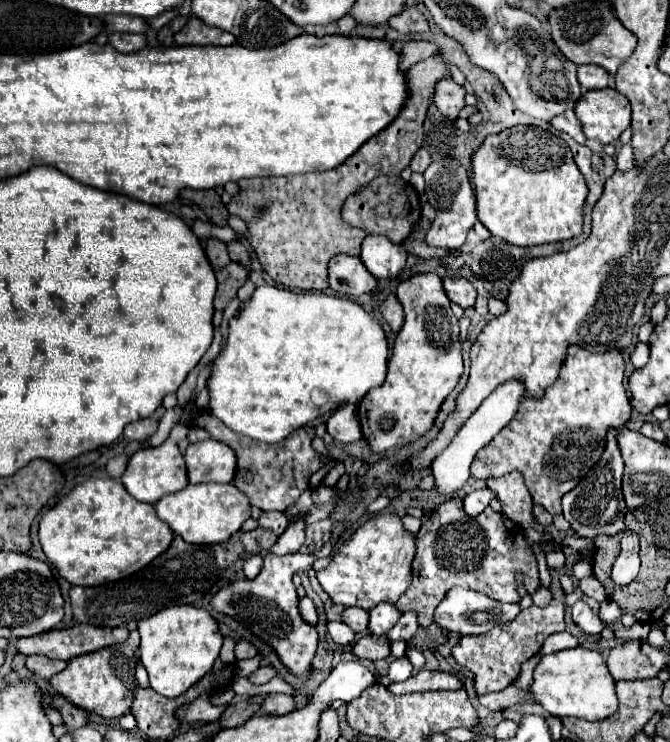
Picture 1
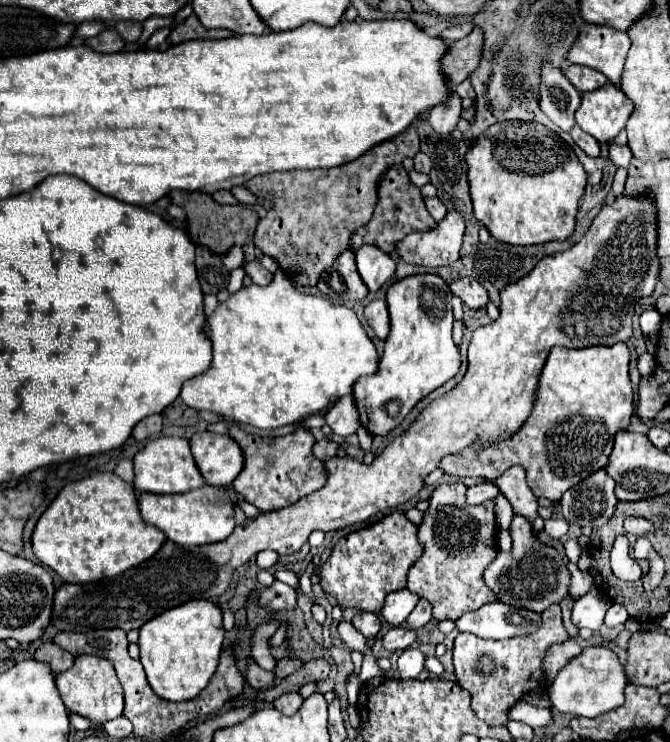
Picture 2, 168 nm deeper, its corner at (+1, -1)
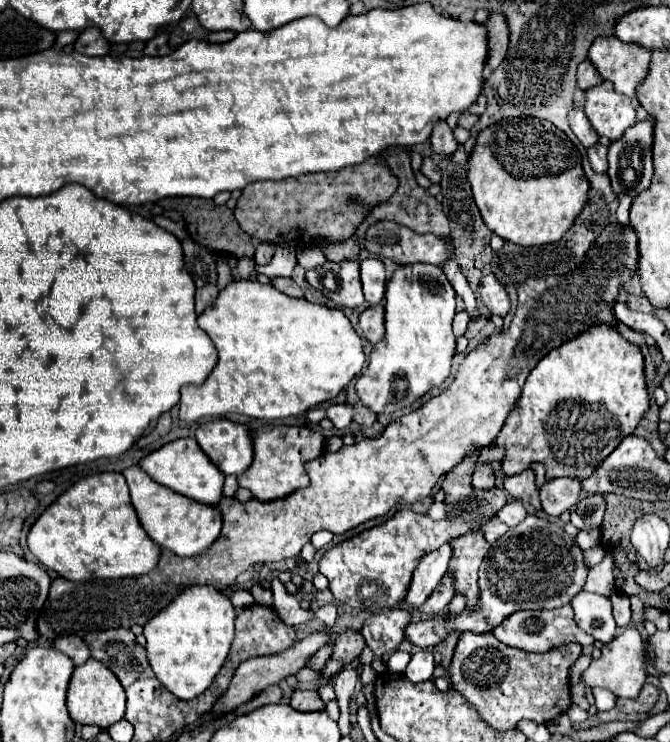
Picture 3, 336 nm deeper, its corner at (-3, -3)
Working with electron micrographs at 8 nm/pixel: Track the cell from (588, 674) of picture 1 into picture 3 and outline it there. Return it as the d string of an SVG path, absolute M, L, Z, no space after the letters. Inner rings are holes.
M629 627L625 629L621 635L617 635L611 643L603 645L601 657L593 659L589 669L583 673L583 681L593 689L593 687L603 687L613 691L617 697L631 697L635 699L641 691L641 687L647 681L647 669L645 669L645 657L647 657L647 649L645 643L639 635L637 629Z

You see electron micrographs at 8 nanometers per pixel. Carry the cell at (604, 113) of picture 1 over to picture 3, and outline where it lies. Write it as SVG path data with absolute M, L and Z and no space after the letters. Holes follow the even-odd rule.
M611 81L585 91L585 115L593 129L607 141L623 137L625 129L637 121L633 101L615 93Z

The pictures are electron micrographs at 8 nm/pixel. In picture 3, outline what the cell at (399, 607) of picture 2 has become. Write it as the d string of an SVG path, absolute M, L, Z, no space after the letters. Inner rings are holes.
M451 541L443 543L439 549L427 553L427 557L423 557L423 561L419 561L419 565L413 573L411 587L405 597L405 601L409 605L419 607L425 603L425 599L431 595L431 591L437 587L437 583L445 575L447 567L449 567L449 559L451 559Z

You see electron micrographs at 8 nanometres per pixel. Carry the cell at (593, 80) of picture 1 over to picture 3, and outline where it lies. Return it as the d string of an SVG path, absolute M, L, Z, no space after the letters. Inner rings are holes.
M583 61L577 69L577 87L579 89L591 89L595 85L599 85L603 81L603 77L597 73L597 69L593 67L591 61Z

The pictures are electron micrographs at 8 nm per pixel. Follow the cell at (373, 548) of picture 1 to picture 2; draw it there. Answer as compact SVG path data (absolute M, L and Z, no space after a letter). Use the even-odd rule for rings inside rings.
M401 511L349 533L333 547L331 557L319 569L319 585L337 599L341 607L379 613L385 595L401 591L407 585L407 571L419 559L423 547L417 541L417 527Z

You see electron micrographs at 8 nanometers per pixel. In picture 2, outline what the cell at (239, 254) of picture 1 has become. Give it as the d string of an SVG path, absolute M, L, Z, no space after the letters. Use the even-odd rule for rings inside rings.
M257 259L245 263L243 269L245 269L245 275L249 275L255 285L267 285L267 283L273 279L273 275L271 275Z

